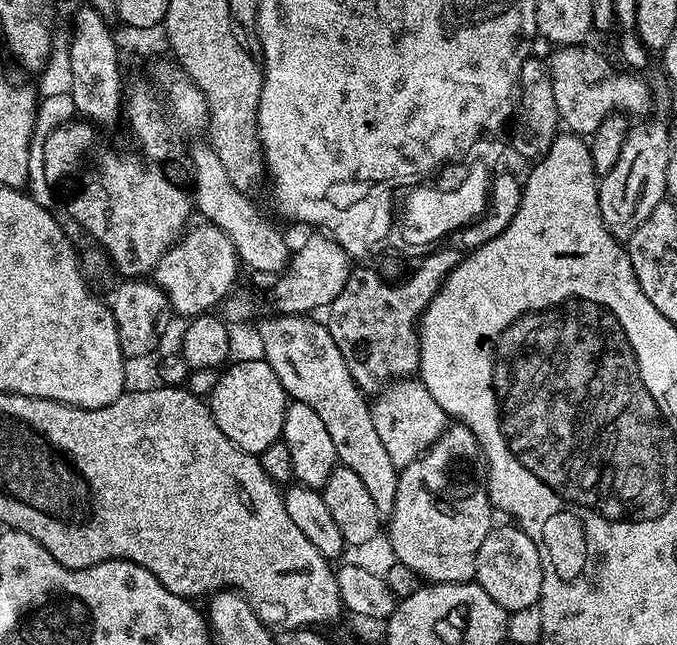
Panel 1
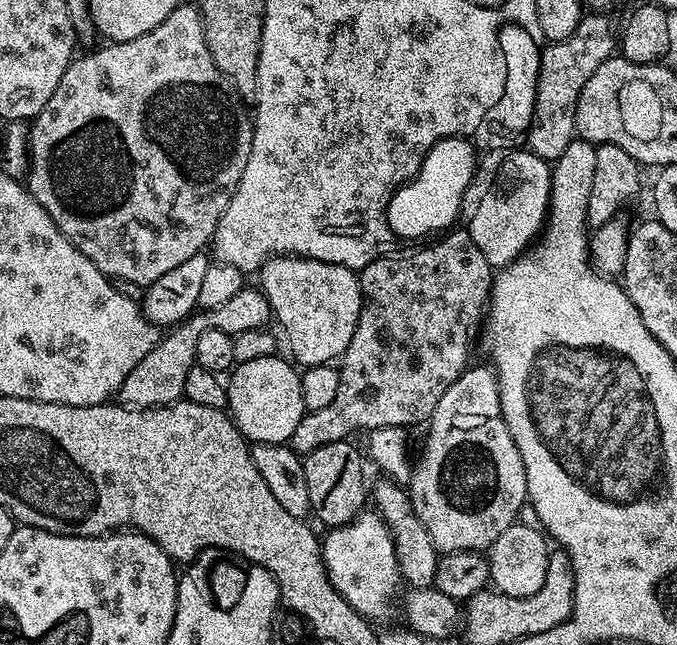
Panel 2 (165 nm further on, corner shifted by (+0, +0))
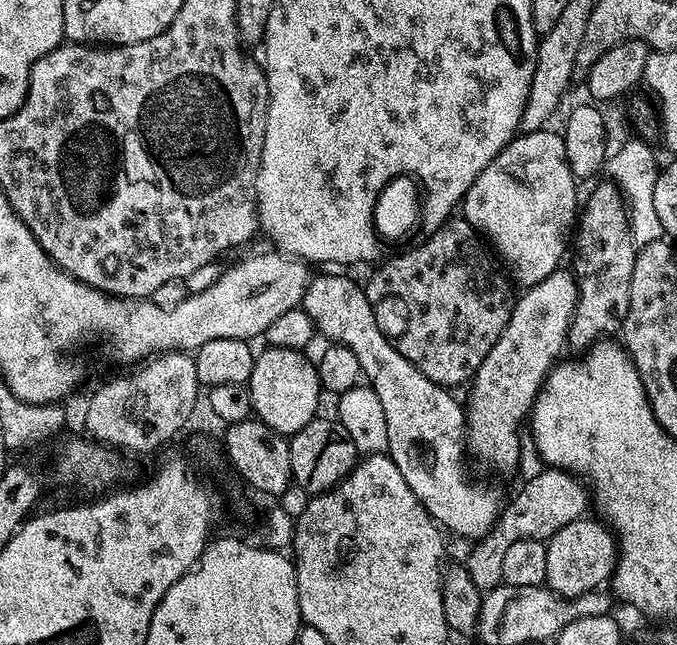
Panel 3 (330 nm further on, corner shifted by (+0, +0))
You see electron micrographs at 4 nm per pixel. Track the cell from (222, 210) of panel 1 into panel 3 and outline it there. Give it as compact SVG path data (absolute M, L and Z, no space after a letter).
M316 276L309 279L302 309L313 322L315 331L320 336L325 336L325 341L334 344L345 344L354 354L358 354L360 371L363 379L378 394L378 402L382 402L382 410L386 414L386 438L388 439L387 455L391 456L394 466L402 478L406 478L406 486L414 490L414 494L422 502L422 506L429 512L440 525L441 529L453 532L461 536L467 542L475 542L492 529L497 516L500 514L502 499L488 484L475 484L468 477L468 468L464 465L466 457L466 408L452 397L449 389L441 384L430 382L426 374L422 374L414 365L396 349L395 343L386 333L380 329L376 321L377 309L368 300L368 293L363 287L360 288L348 276Z

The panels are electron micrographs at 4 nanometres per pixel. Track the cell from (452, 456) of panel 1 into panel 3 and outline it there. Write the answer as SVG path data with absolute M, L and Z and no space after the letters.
M557 270L551 272L542 282L532 288L525 288L515 297L510 322L506 330L494 342L490 354L478 366L475 376L470 381L472 393L466 399L466 448L484 464L497 468L500 472L515 473L520 467L520 423L525 423L526 417L531 413L532 404L536 394L544 387L544 379L554 367L556 355L566 348L568 327L572 324L572 315L578 302L578 286L576 277L571 271Z

